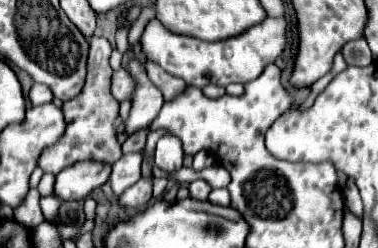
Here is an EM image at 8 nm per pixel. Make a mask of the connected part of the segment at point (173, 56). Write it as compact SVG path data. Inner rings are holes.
M265 18L257 26L251 26L249 30L233 38L219 42L203 42L191 36L173 34L159 20L149 20L141 40L143 40L143 54L147 60L157 62L169 74L183 78L189 86L203 88L209 82L227 86L231 82L245 84L255 80L263 72L263 68L269 62L275 62L277 56L283 52L287 42L285 34L287 34L285 18Z

